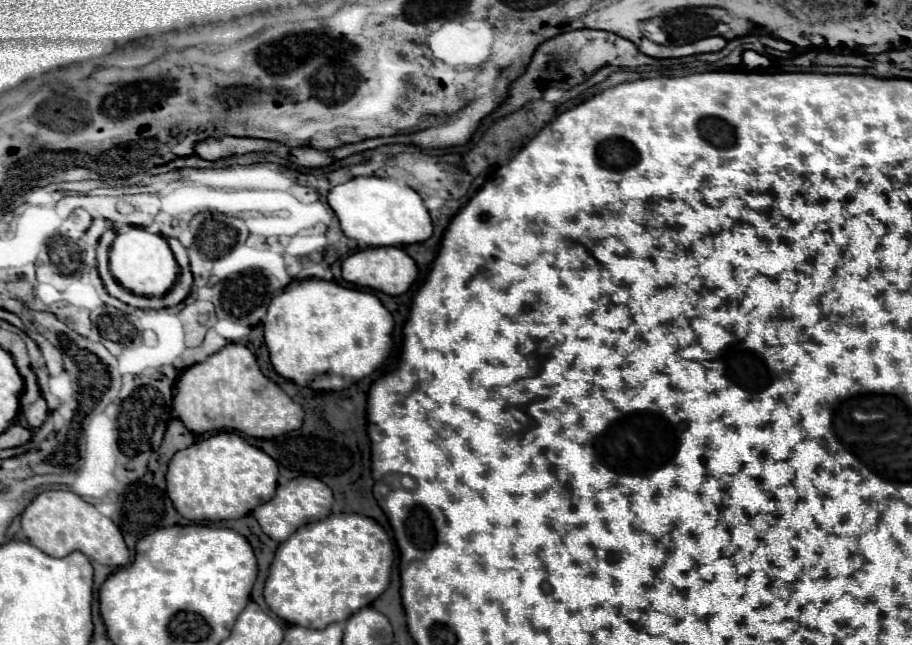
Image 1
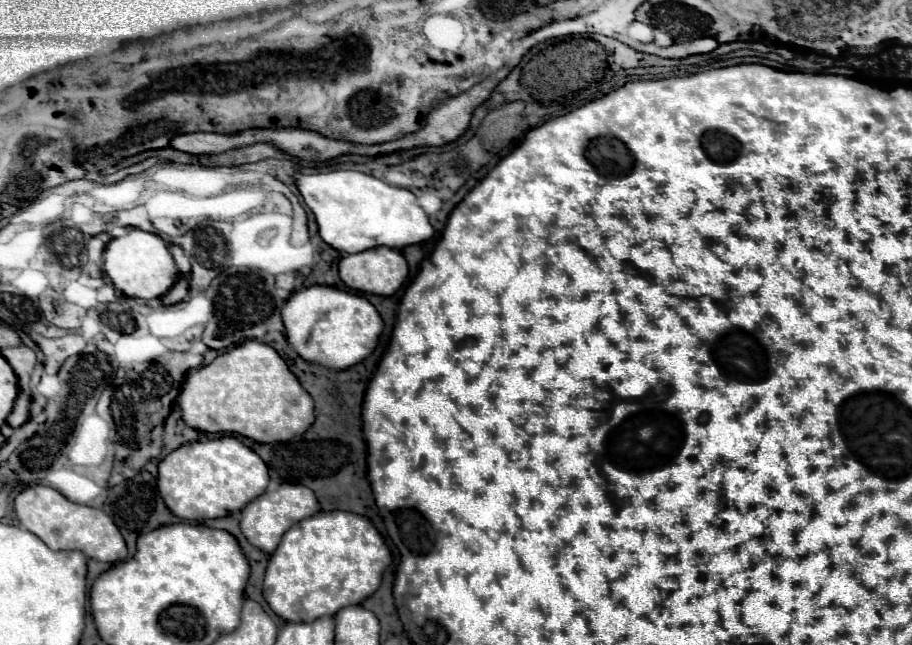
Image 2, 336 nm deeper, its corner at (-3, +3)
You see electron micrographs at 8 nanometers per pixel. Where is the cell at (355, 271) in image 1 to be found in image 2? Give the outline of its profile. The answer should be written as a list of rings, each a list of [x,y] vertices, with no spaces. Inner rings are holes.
[[[375,247],[373,251],[361,251],[355,255],[345,255],[339,261],[341,281],[353,291],[371,293],[371,295],[383,295],[383,297],[393,295],[403,285],[407,273],[409,273],[409,267],[407,267],[405,257],[399,251],[389,249],[389,247]]]

